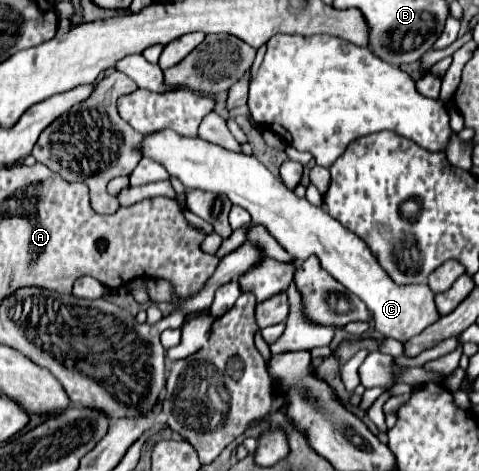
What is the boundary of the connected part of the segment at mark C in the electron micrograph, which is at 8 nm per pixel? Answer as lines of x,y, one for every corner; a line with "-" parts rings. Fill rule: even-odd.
171,129
145,135
135,149
143,157
161,163
171,177
177,177
185,185
187,191
203,189
227,195
231,203
247,209
253,217
253,223
263,225
297,261
317,255
321,267
367,305
373,327
383,337
407,343
409,337
419,335
425,327
441,319
433,299
435,295
427,285
399,287
393,279
389,279
387,271
379,267
379,261
371,255
371,249
367,243
363,243
363,239
359,239
359,235
347,231
347,227
333,219
323,207
315,207
307,199
297,197
253,155
227,151
199,137
183,137

